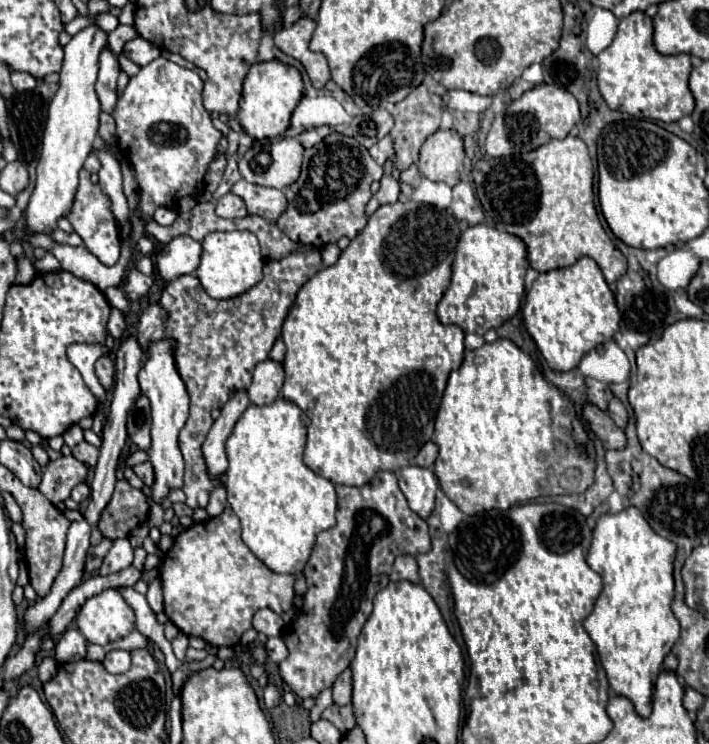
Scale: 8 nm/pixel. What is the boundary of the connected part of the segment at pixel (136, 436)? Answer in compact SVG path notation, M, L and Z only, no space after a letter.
M141 395L133 409L129 411L129 419L127 419L127 433L129 439L143 451L147 451L151 447L151 437L149 437L149 427L151 427L151 407L149 407L149 399L145 395Z

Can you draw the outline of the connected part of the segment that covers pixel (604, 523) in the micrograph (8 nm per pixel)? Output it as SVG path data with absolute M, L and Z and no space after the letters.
M631 505L597 519L587 555L589 567L603 577L605 587L583 627L597 647L613 693L631 699L641 717L651 713L655 679L663 669L665 655L679 639L679 621L671 611L675 553L677 545L657 535L641 511Z

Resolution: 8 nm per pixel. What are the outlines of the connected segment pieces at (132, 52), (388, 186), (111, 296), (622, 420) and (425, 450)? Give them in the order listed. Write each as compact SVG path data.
M135 37L135 39L131 39L131 41L125 43L125 55L133 63L137 63L139 67L145 67L153 59L157 59L161 55L161 51L159 51L159 47L155 47L153 43L145 41L143 37Z
M383 175L381 177L381 187L379 191L371 197L369 205L367 205L367 215L375 213L377 207L385 205L385 203L395 203L399 197L399 181L393 179L391 175Z
M109 287L109 289L105 289L103 291L103 295L109 299L109 303L111 305L115 305L115 307L119 307L121 311L127 311L127 299L125 299L125 295L123 295L123 291L119 289L119 287Z
M611 399L611 403L609 403L609 415L613 417L613 421L615 421L621 429L625 429L625 425L627 425L627 421L629 421L629 415L627 415L627 409L623 407L623 403L621 403L619 399Z
M425 443L423 447L421 447L421 451L417 453L417 457L413 459L413 465L417 465L417 467L431 467L433 463L435 463L435 459L437 459L437 445L435 443Z

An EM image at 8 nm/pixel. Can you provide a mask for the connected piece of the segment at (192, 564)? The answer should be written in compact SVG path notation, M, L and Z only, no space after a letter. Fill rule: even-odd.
M231 507L217 517L183 529L161 569L165 615L185 635L201 637L213 647L235 647L241 635L251 629L251 617L257 609L269 607L279 615L289 611L295 595L293 583L295 575L273 573L249 551Z

